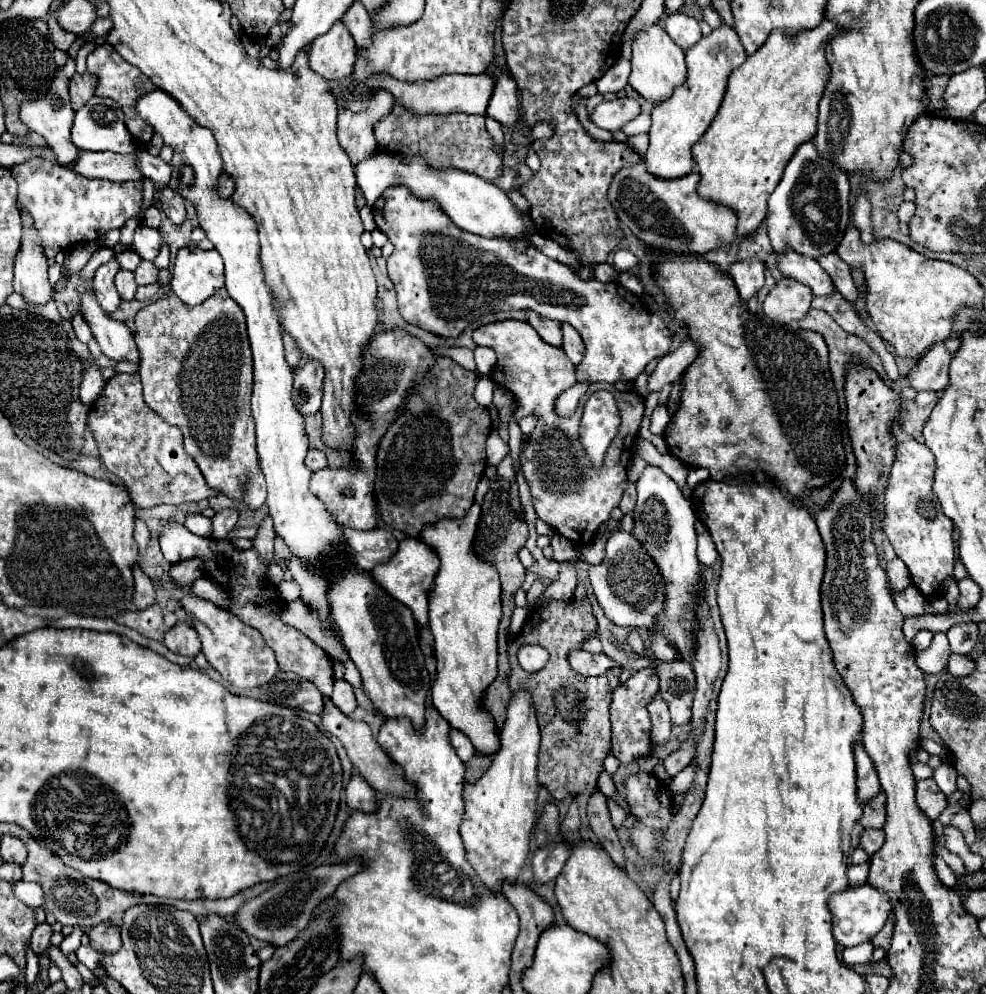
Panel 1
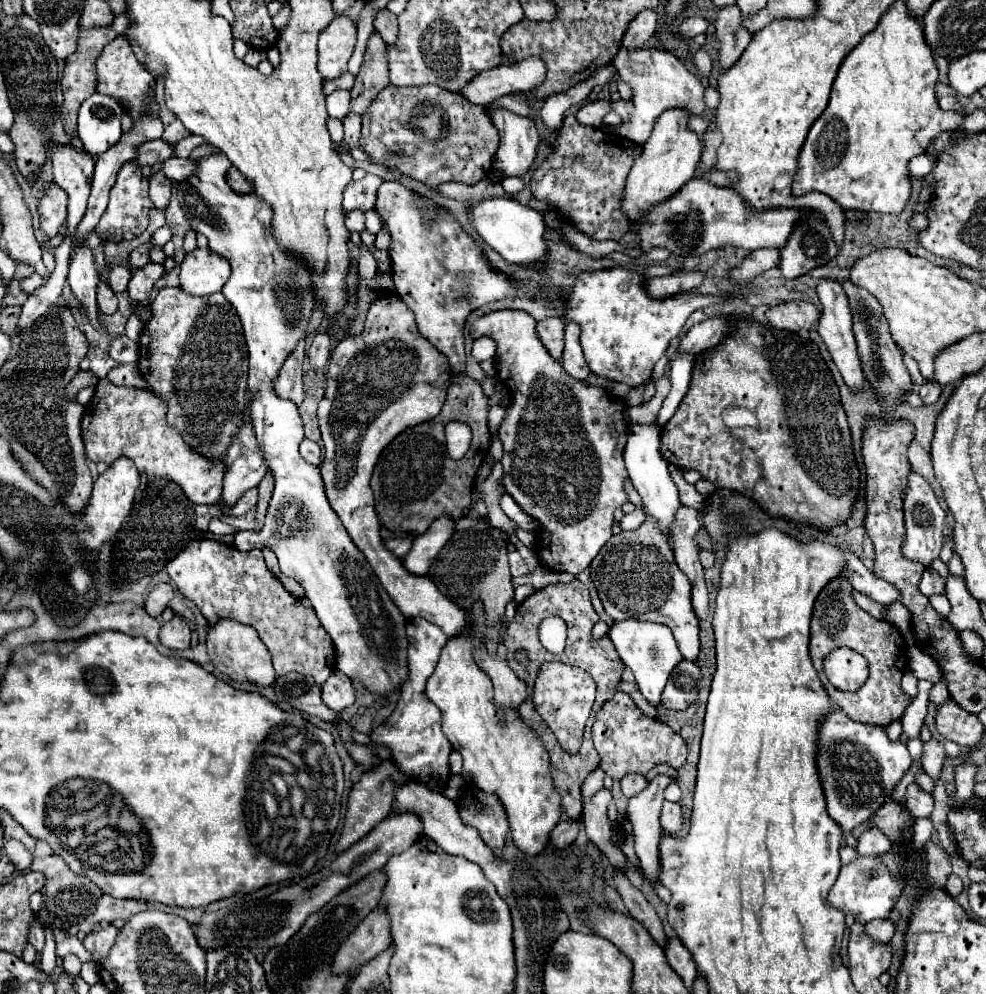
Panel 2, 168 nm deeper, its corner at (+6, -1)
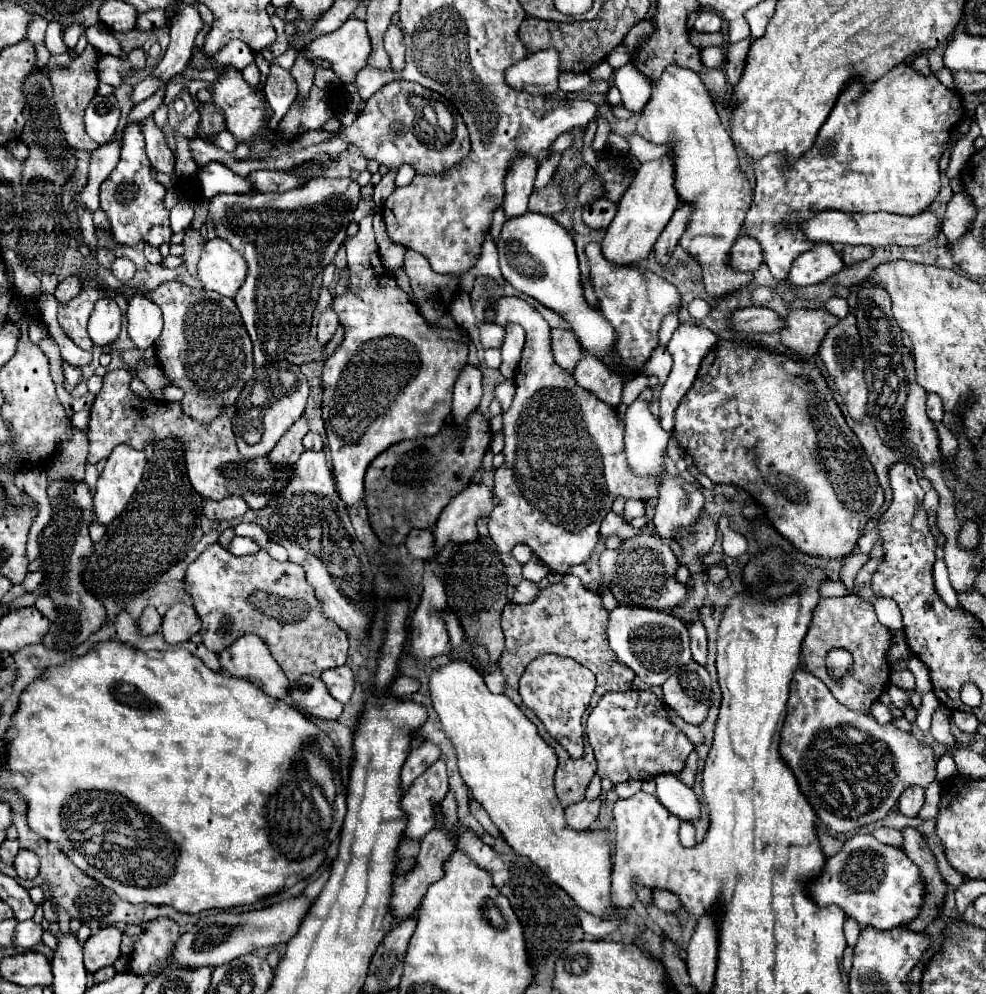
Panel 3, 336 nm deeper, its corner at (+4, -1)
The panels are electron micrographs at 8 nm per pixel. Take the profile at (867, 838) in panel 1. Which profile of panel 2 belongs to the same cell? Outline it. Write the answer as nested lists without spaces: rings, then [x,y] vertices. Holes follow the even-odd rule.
[[[870,828],[866,832],[862,832],[862,836],[858,838],[858,854],[884,854],[892,848],[892,842],[878,830],[878,828]]]

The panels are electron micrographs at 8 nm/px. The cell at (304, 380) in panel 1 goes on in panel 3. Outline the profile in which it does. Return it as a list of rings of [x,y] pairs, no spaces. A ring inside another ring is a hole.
[[[326,310],[326,312],[322,314],[322,318],[320,318],[320,322],[318,322],[318,336],[316,336],[318,342],[320,342],[322,346],[326,346],[326,344],[330,342],[330,338],[334,336],[336,328],[338,328],[336,312],[334,312],[334,310]]]

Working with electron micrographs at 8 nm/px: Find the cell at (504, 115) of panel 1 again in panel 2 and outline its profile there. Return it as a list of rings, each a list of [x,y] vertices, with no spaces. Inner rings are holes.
[[[496,110],[492,120],[500,132],[500,148],[494,158],[494,172],[500,178],[526,176],[536,160],[540,142],[534,122],[508,110]]]

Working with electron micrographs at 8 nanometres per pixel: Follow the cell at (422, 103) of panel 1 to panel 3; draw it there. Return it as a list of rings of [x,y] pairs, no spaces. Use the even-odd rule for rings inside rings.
[[[540,50],[516,62],[504,72],[506,84],[528,94],[554,94],[558,88],[558,56],[554,50]]]

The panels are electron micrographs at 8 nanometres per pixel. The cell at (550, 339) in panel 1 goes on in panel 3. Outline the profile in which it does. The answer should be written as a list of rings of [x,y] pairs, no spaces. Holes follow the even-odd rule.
[[[554,328],[552,330],[552,354],[554,354],[554,360],[564,370],[572,372],[576,362],[580,360],[580,354],[582,354],[582,348],[580,348],[576,334],[572,330]]]

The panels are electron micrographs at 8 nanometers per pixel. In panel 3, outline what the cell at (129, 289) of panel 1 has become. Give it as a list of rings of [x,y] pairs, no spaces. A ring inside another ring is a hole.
[[[116,258],[114,264],[112,264],[112,272],[114,272],[114,276],[116,276],[120,282],[128,282],[128,280],[134,276],[136,268],[134,268],[132,260],[128,260],[128,258]]]

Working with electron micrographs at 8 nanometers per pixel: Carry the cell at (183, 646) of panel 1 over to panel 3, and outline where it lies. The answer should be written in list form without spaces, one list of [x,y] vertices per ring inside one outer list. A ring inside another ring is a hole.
[[[174,604],[168,608],[162,622],[162,636],[168,644],[172,646],[182,644],[198,630],[200,630],[200,618],[192,606]]]

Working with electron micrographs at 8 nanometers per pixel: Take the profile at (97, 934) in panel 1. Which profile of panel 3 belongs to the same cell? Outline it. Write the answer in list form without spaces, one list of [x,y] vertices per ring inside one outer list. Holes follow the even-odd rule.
[[[116,926],[100,928],[84,942],[84,966],[88,972],[96,972],[104,966],[112,966],[120,956],[122,930]]]

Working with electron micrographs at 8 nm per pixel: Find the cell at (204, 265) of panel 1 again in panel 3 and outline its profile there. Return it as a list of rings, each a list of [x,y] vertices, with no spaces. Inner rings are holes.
[[[222,238],[208,240],[204,244],[200,262],[198,262],[198,280],[206,290],[234,298],[236,290],[246,278],[244,258],[228,246]]]

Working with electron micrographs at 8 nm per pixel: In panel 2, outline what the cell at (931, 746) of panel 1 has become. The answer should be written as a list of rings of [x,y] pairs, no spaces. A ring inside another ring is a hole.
[[[920,680],[918,696],[912,700],[912,704],[906,708],[906,714],[902,716],[904,734],[908,738],[918,738],[920,736],[920,728],[924,724],[924,716],[926,716],[926,708],[928,708],[930,688],[932,688],[930,680]]]

